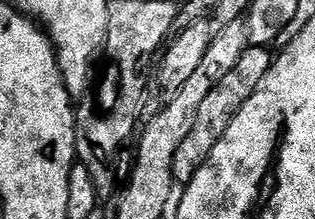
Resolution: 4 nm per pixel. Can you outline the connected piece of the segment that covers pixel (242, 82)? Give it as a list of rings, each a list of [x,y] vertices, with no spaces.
[[[267,46],[247,47],[241,58],[237,58],[233,70],[229,70],[229,74],[225,74],[225,78],[221,78],[221,82],[217,82],[213,90],[209,90],[209,94],[205,94],[205,102],[201,102],[201,110],[197,110],[197,118],[193,118],[189,134],[185,134],[181,146],[177,146],[177,154],[173,154],[173,174],[180,185],[185,186],[195,177],[197,170],[201,170],[203,163],[213,154],[213,146],[217,146],[221,134],[225,134],[232,116],[237,114],[239,107],[257,90],[272,66],[271,50]]]

